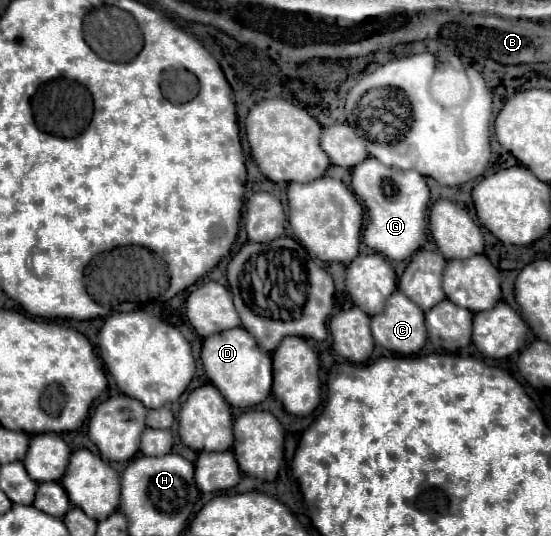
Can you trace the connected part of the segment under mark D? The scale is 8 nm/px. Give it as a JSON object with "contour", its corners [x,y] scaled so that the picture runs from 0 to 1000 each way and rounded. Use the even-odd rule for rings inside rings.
{"contour":[[[414,614],[407,621],[392,621],[374,629],[367,640],[367,677],[377,707],[399,726],[407,744],[421,759],[461,759],[475,752],[490,737],[494,722],[494,670],[490,659],[465,644],[465,632],[443,614]]]}

